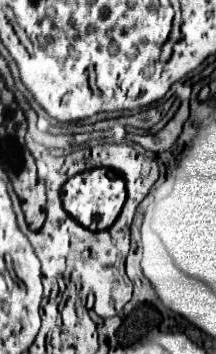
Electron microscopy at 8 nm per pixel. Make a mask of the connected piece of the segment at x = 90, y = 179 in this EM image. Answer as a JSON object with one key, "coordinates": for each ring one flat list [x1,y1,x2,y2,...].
{"coordinates":[[109,168,85,170,85,172,73,176,69,182,65,182,61,188,61,202,65,206,65,212,89,230,109,228,115,222,115,218,119,216,119,212,125,204,125,198,127,198,127,190,125,190,123,178]]}

